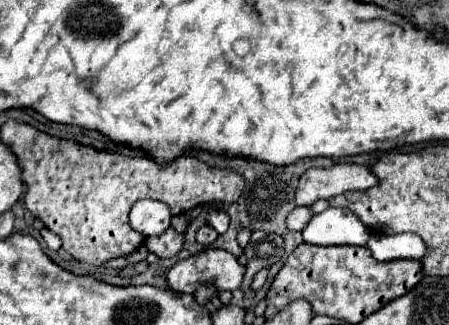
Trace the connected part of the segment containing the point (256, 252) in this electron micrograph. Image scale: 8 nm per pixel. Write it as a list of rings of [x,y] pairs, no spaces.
[[[254,231],[250,237],[250,243],[244,249],[244,255],[248,257],[248,265],[246,265],[246,275],[240,289],[248,293],[254,275],[262,267],[270,267],[284,257],[284,239],[282,235],[276,235],[276,233]]]

